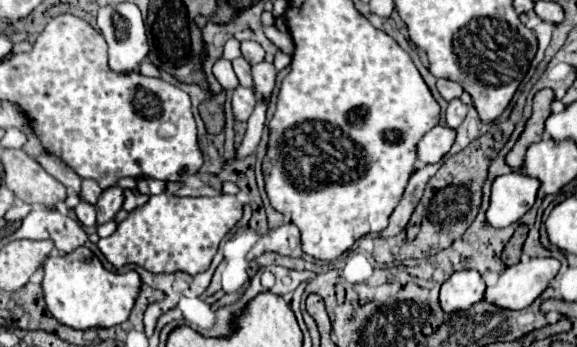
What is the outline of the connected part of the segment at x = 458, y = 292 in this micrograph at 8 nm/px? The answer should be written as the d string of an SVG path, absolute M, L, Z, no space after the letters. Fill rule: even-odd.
M476 270L454 272L440 288L440 306L444 312L468 310L484 298L484 282Z

